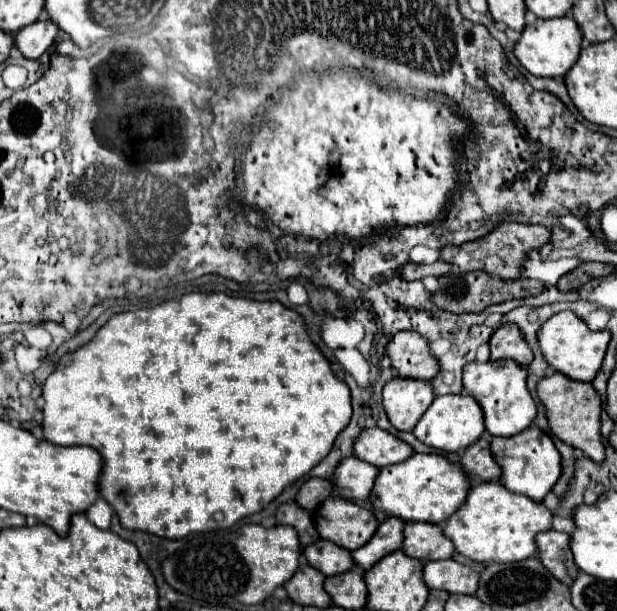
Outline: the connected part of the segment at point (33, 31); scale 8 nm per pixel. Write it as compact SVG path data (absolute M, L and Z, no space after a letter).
M41 17L35 23L23 27L17 35L17 49L23 53L23 57L27 59L39 59L49 45L55 43L59 35L59 27L57 23L53 23L49 17Z

